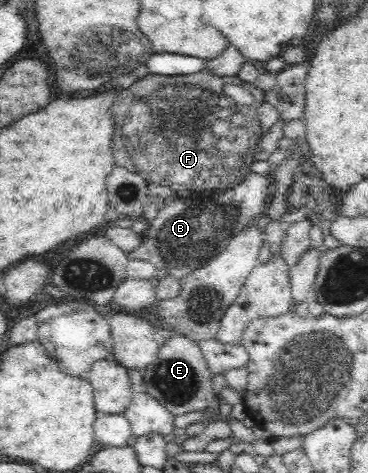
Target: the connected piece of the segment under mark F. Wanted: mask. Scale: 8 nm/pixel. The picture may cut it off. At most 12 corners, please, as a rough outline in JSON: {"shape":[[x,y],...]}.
{"shape":[[209,69],[117,94],[149,201],[245,180],[264,91]]}

